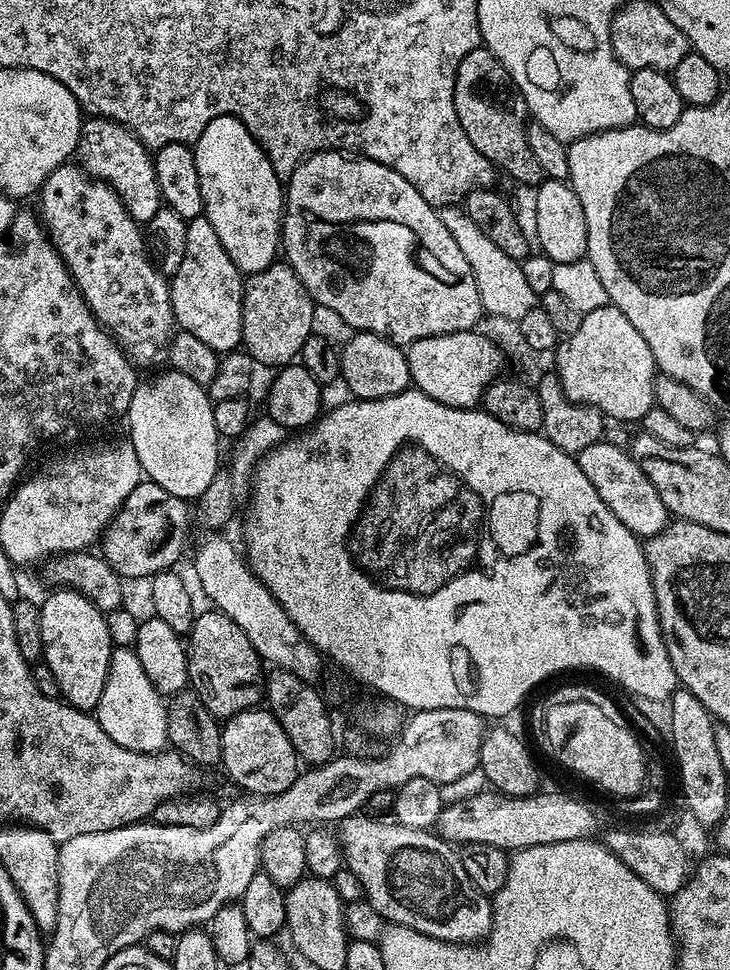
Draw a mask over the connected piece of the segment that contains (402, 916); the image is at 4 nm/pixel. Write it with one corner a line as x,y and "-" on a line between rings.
357,814
345,817
344,820
339,821
338,832
342,837
344,846
344,863
347,868
354,870
354,874
358,874
358,882
362,882
366,900
372,904
374,910
385,921
391,922
392,924
405,924
408,928
418,930
427,936
433,936
436,940
445,940
447,944
472,944
473,942
483,941
487,937
488,931
492,929
492,900
472,885
470,878
466,874
466,870
462,870
459,851
454,850
453,845
435,831
425,830
423,828
411,828
405,824
396,823
395,819
392,818
388,818
388,820
375,820
372,816
364,815

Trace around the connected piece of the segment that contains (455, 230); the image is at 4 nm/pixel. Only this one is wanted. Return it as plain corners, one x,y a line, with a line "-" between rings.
456,204
445,205
439,209
439,213
442,224
457,242
463,256
470,262
471,272
479,288
480,302
485,309
493,308
502,316
513,314
512,317
519,320
522,314
526,314
537,305
538,297
527,285
519,261
510,258
508,254
498,249
498,246
495,246
494,242
490,241
490,238
487,238
486,234
483,234
482,230
475,225
474,220
465,214
463,207

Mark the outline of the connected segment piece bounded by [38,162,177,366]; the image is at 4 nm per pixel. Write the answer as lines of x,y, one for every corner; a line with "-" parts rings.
69,162
55,168
44,179
38,199
38,215
44,231
50,234
56,252
64,259
64,265
75,280
77,290
84,295
88,308
95,314
96,321
116,339
133,365
152,364
159,356
161,359
167,353
168,343
172,341
177,327
170,302
172,286
169,277
156,267
148,250
145,233
126,210
120,195
109,184
84,171
79,163

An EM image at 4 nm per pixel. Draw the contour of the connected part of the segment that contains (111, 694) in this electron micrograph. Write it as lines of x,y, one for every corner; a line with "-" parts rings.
113,647
106,686
102,686
102,698
94,710
97,722
110,734
118,746
135,752
163,752
168,743
168,705
165,697
146,678
142,662
138,662
135,647

